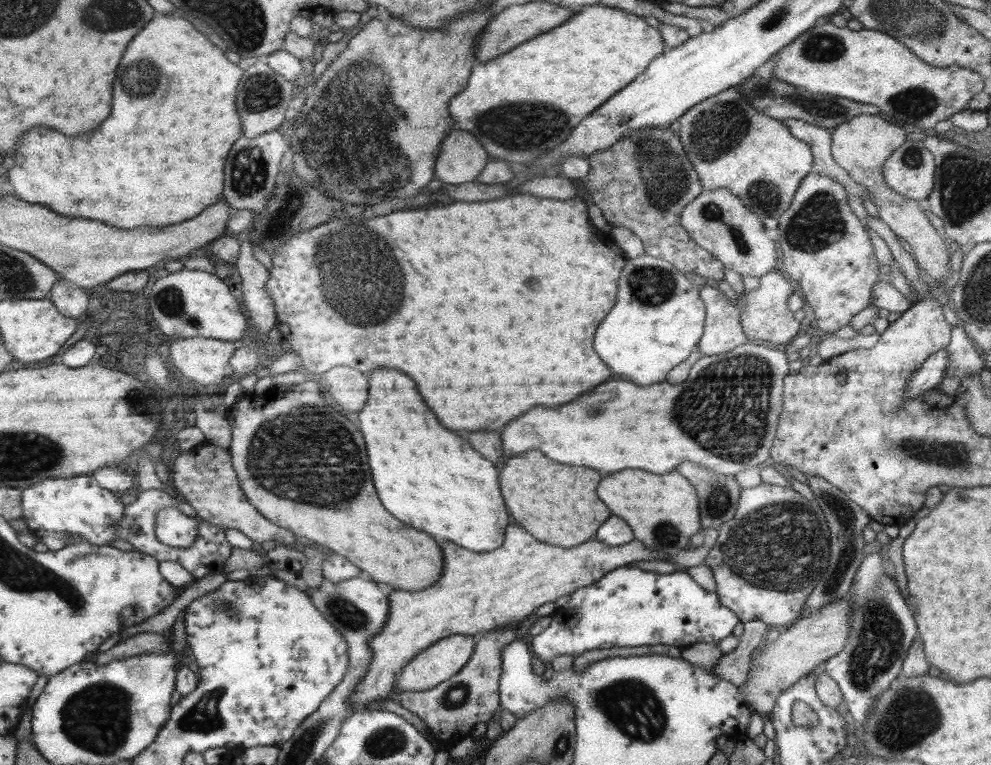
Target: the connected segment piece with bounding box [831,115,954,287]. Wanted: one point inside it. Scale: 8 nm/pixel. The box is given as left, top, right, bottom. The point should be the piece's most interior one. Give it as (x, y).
(861, 145)

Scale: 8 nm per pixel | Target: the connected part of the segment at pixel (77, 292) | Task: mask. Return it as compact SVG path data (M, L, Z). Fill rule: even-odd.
M61 279L52 286L49 300L64 316L78 318L88 308L88 294L68 280Z

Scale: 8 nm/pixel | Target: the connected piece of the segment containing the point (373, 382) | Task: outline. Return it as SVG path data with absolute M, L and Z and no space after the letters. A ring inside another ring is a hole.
M380 368L370 372L368 378L368 406L358 412L360 432L364 434L374 486L382 506L398 520L422 530L430 536L444 538L464 549L488 552L502 546L506 530L506 508L498 484L496 466L478 454L468 440L444 428L432 410L422 402L416 384L398 370Z

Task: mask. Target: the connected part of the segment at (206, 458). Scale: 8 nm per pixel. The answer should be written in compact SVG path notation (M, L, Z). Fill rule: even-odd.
M205 441L190 451L181 451L171 464L170 490L188 501L196 510L198 518L222 530L239 530L260 544L272 540L286 547L298 547L293 532L269 521L250 504L238 482L228 450Z

